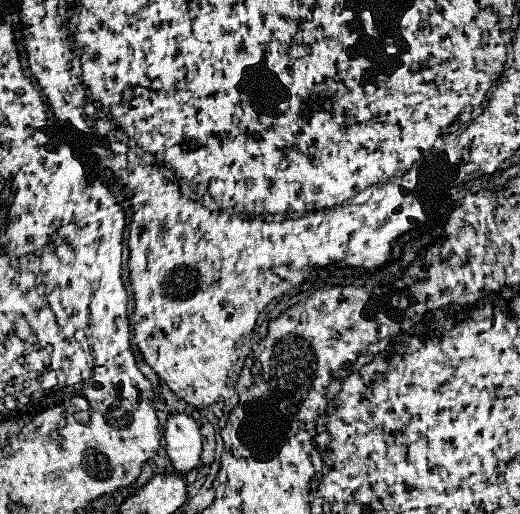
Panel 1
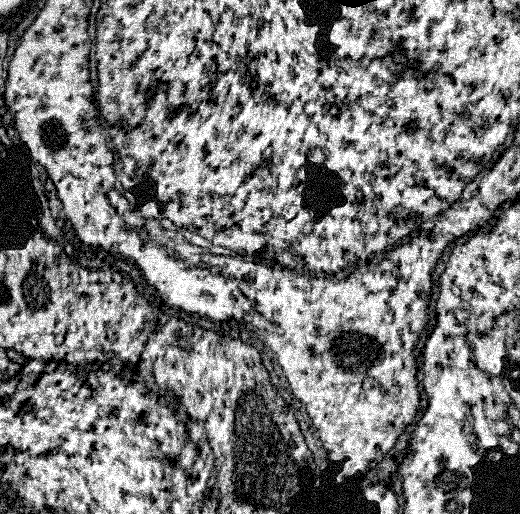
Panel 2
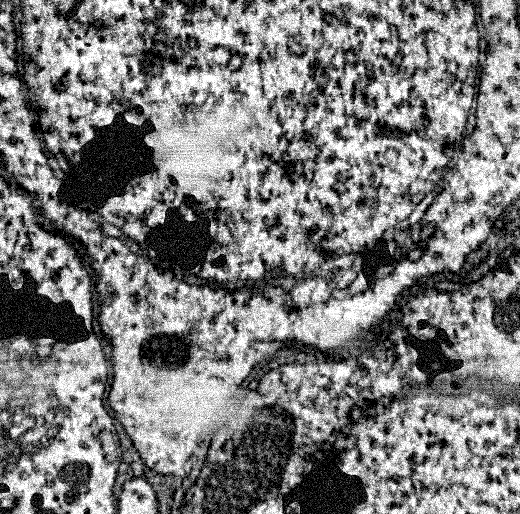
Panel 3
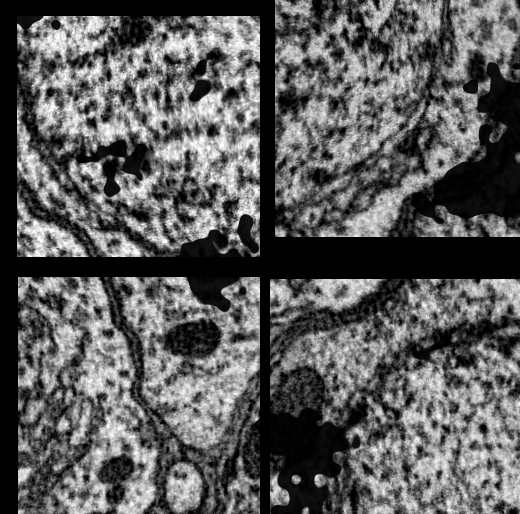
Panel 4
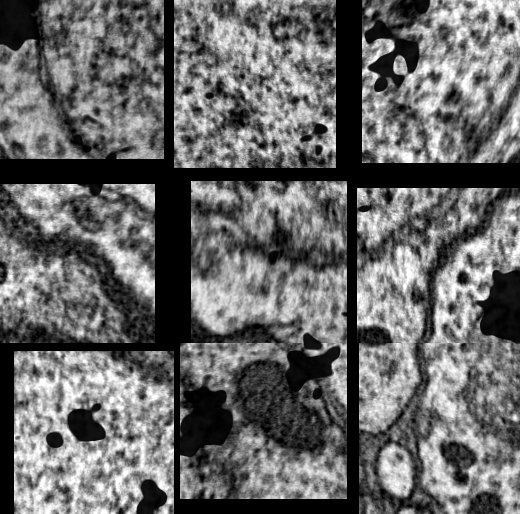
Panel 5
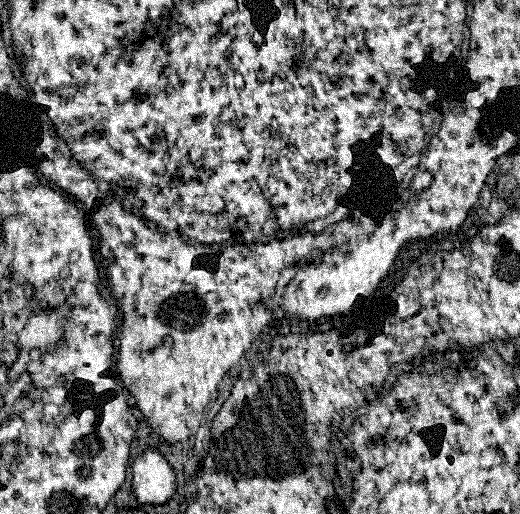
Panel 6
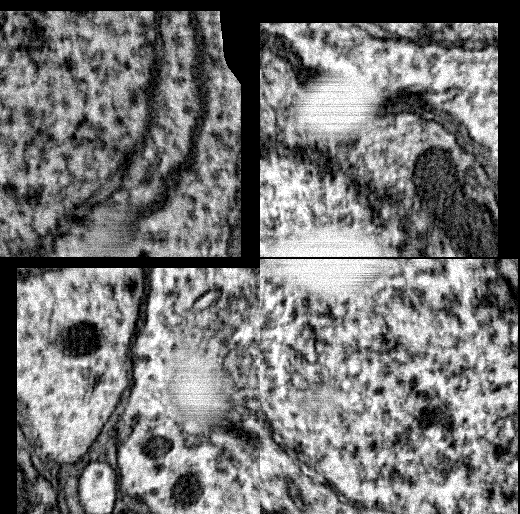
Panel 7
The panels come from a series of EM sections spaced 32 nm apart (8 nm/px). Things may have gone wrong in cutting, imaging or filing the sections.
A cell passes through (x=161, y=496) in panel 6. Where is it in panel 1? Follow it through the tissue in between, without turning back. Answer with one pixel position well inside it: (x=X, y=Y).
(x=183, y=438)

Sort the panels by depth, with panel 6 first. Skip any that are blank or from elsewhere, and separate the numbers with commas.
6, 2, 4, 3, 5, 7, 1

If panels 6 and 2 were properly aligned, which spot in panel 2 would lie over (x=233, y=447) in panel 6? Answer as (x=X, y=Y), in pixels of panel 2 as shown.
(x=292, y=481)

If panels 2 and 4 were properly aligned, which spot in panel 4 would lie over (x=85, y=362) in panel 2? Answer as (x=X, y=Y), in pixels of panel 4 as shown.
(x=461, y=338)

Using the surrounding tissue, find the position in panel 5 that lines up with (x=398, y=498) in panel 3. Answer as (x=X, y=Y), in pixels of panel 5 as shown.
(x=127, y=455)

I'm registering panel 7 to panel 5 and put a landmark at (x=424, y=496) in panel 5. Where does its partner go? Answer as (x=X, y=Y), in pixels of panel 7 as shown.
(x=125, y=502)

